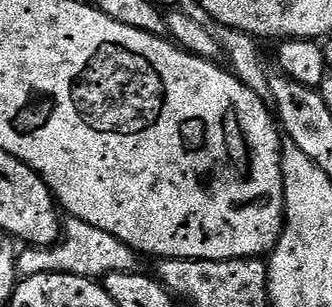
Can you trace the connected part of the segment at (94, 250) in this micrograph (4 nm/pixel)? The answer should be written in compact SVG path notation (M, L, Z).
M69 216L64 221L60 237L56 242L40 246L25 246L22 249L22 252L16 253L17 274L21 278L43 274L44 272L70 272L76 276L104 278L116 272L136 272L142 267L140 266L142 257L131 246L127 246L127 242L115 238L115 234L107 234L107 230L99 230L99 226L91 226L74 216Z

